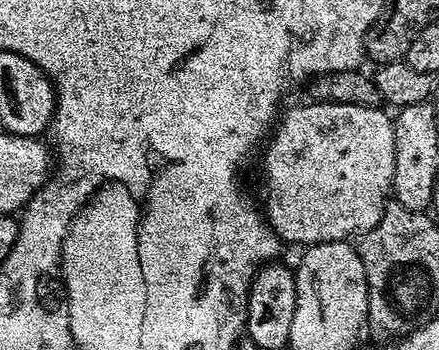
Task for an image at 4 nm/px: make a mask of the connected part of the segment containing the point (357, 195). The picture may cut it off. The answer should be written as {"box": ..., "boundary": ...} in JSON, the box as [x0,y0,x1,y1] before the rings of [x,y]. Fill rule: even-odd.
{"box":[262,100,396,248],"boundary":[[[313,100],[307,101],[307,106],[294,106],[290,111],[283,113],[277,119],[276,125],[273,127],[272,133],[269,135],[268,141],[265,143],[266,155],[262,158],[262,170],[266,173],[266,210],[264,206],[264,217],[274,229],[275,234],[283,243],[286,242],[299,242],[302,248],[309,248],[320,244],[321,242],[344,242],[353,239],[355,236],[361,236],[370,230],[380,220],[380,216],[386,211],[386,204],[392,194],[392,187],[394,185],[394,161],[396,160],[396,144],[394,143],[394,124],[391,115],[386,115],[382,108],[378,106],[353,106],[352,104],[328,104],[327,102],[315,102]]]}

